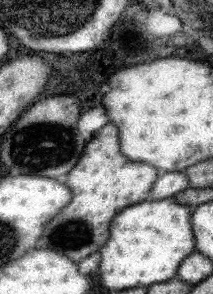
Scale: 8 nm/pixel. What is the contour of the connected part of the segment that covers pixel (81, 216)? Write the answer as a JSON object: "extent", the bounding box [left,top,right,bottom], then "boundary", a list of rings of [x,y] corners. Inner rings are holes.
{"extent":[38,122,160,260],"boundary":[[[109,122],[90,139],[90,144],[86,144],[82,160],[78,160],[78,166],[67,175],[65,183],[72,189],[73,200],[49,222],[46,236],[42,236],[38,248],[66,252],[72,260],[80,260],[100,250],[108,240],[113,219],[126,207],[146,201],[158,174],[160,171],[155,166],[132,162],[120,152],[118,128]]]}

